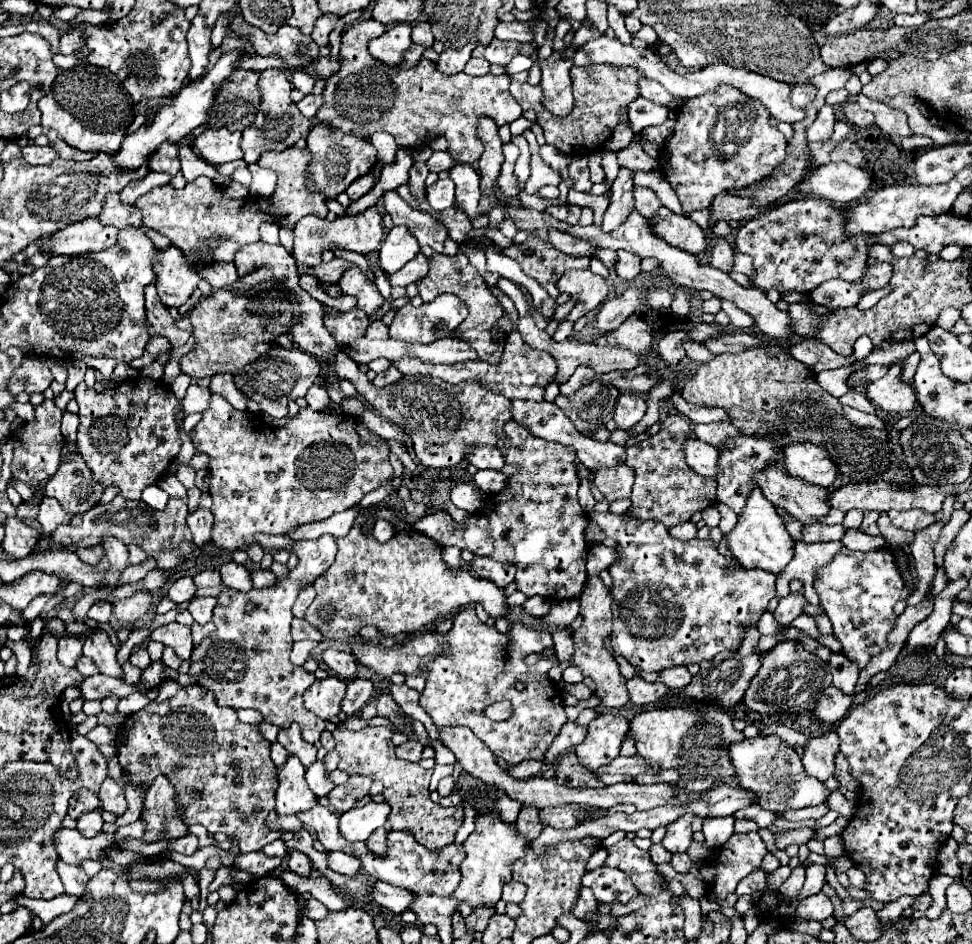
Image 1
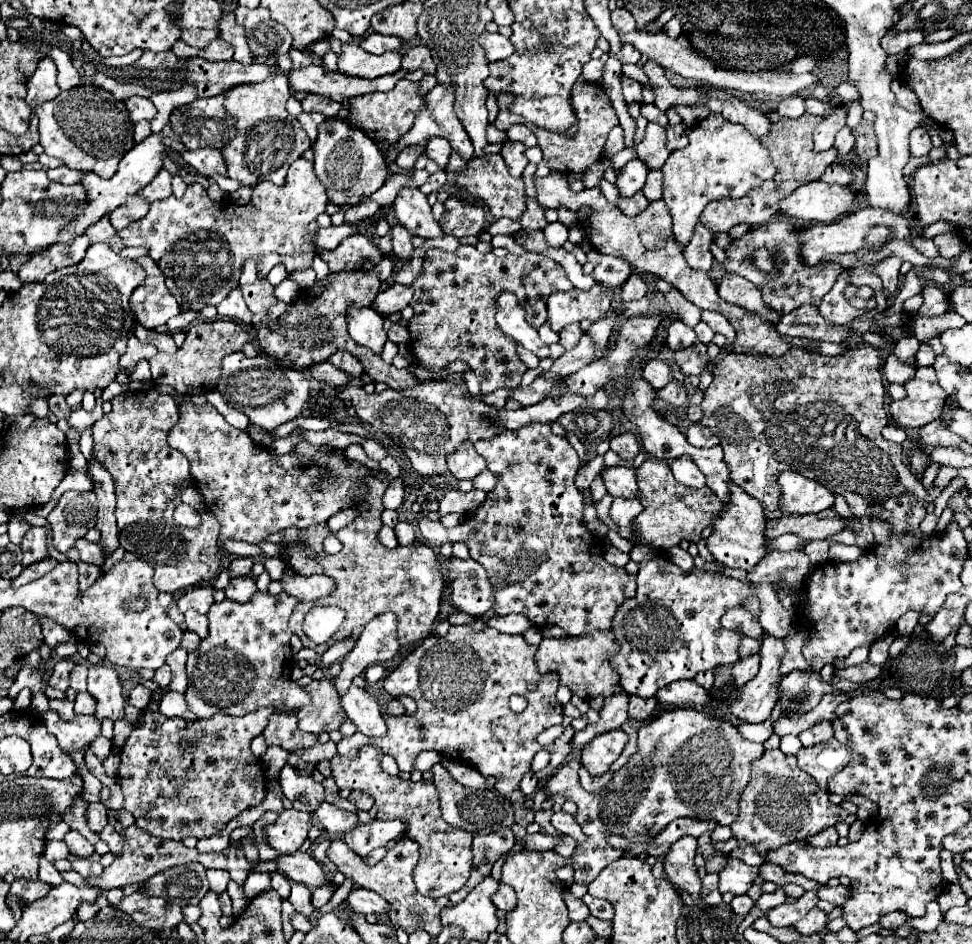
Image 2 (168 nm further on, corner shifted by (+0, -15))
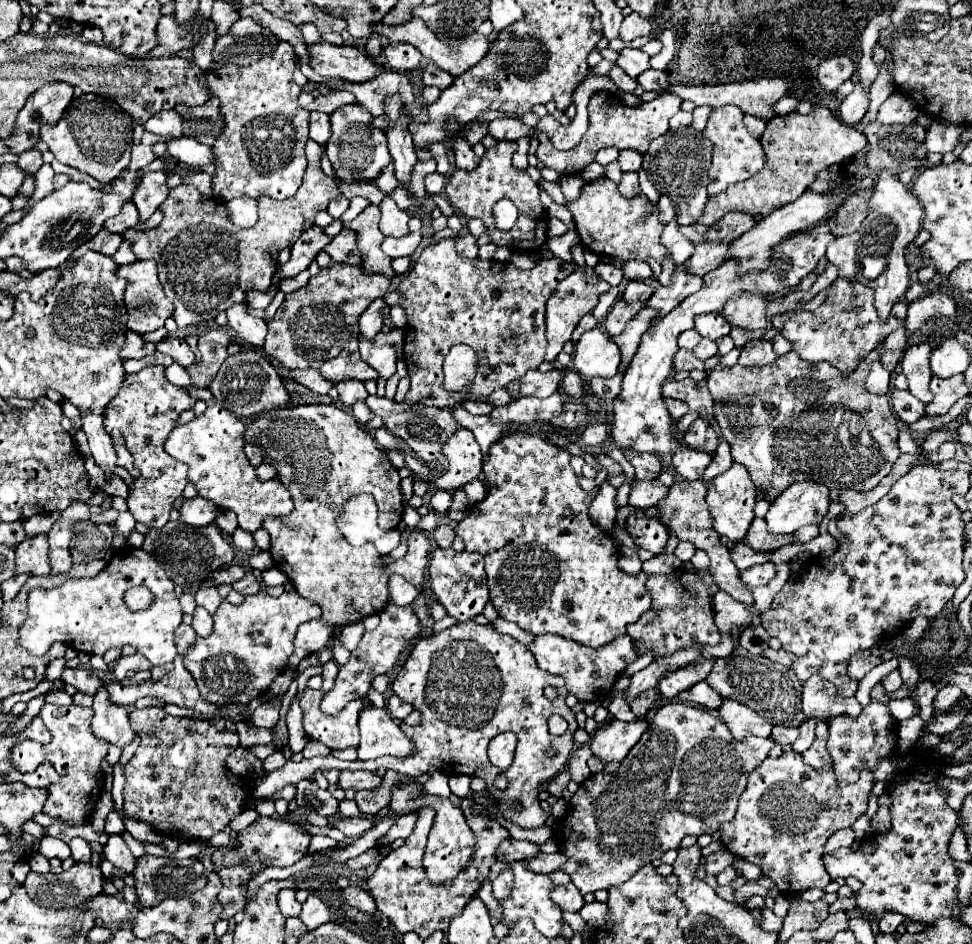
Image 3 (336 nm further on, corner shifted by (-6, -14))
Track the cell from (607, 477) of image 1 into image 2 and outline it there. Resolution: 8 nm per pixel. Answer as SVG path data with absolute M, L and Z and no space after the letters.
M615 497L613 505L611 505L611 511L609 511L613 523L617 525L617 533L623 539L631 541L633 545L637 543L635 535L631 535L633 533L633 519L641 511L643 511L643 505L639 503L639 499L621 499L621 497Z

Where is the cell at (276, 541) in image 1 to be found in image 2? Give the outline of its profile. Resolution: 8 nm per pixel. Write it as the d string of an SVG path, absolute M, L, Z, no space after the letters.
M225 539L225 549L227 553L235 555L235 557L251 557L251 559L259 559L261 557L261 549L243 541L235 541L235 539Z

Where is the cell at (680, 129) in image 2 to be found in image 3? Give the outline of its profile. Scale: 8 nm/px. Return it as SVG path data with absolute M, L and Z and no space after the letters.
M709 106L695 108L695 110L693 110L693 124L691 124L691 126L693 126L695 130L703 130L703 128L705 128L705 124L707 124L709 112L711 112L711 108L709 108Z

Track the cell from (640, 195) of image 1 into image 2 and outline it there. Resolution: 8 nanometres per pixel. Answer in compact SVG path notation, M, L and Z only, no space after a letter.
M637 191L633 197L619 197L619 201L617 201L617 205L619 205L619 209L625 213L625 215L629 215L629 217L633 217L633 215L639 215L645 207L647 207L647 197L643 195L643 191Z

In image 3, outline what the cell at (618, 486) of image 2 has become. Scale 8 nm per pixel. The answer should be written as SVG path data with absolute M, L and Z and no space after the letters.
M633 480L631 482L631 494L629 494L629 506L633 508L651 508L659 500L667 496L667 486L663 486L659 480L643 482Z

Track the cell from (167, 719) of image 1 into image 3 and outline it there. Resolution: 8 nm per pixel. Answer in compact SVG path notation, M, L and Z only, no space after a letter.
M151 706L143 710L133 710L129 714L131 726L135 732L141 734L141 744L135 756L125 766L125 804L123 812L137 820L147 822L153 830L165 836L175 836L177 840L209 840L213 834L221 832L231 818L241 814L247 798L251 796L251 788L255 784L255 776L239 776L233 774L225 760L239 748L239 736L235 730L217 730L207 720L193 720L193 718L173 718L165 716L163 708Z

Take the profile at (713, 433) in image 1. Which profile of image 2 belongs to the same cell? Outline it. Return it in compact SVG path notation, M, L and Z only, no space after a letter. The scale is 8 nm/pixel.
M691 423L685 435L687 435L687 441L695 447L715 447L715 445L719 445L719 439L709 431L709 427L699 425L699 423Z

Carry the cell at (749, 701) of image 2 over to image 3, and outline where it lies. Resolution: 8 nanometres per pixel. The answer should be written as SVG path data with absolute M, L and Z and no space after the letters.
M731 698L723 700L723 706L719 708L719 718L727 724L735 740L743 740L747 736L767 738L773 728L773 724L755 714L755 710L743 706L741 702L731 702Z

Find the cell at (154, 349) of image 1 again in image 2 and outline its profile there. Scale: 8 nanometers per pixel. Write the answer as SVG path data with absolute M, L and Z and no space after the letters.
M129 335L127 339L127 349L121 355L121 367L129 369L135 367L139 359L151 359L157 353L157 347L151 343L141 343L135 335Z

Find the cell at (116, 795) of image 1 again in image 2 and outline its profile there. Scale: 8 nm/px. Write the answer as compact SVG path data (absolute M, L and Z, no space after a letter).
M107 825L101 833L99 833L99 837L109 845L109 849L111 849L111 853L115 855L115 857L121 857L121 847L123 847L123 837L111 827L111 825Z

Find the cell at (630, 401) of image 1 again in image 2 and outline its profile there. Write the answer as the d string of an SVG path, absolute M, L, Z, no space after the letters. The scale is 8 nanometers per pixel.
M621 433L611 439L611 449L625 461L633 461L639 453L639 443L633 433Z

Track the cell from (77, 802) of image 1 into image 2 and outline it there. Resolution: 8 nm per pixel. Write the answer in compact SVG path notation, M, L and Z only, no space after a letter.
M91 803L87 809L87 823L89 829L99 833L107 825L107 809L103 803Z

